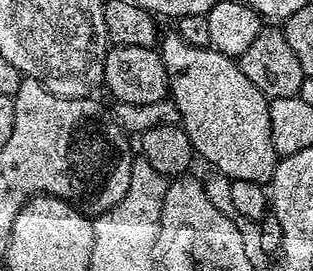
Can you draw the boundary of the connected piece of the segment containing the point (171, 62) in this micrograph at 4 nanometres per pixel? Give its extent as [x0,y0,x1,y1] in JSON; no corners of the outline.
[158,31,277,182]

